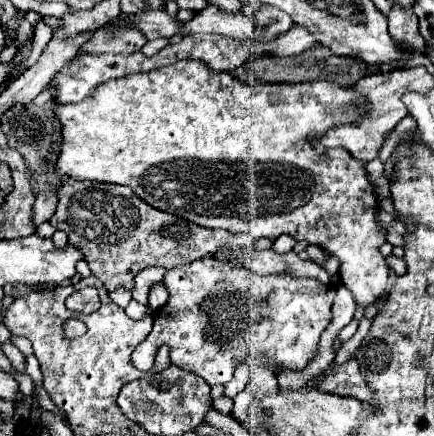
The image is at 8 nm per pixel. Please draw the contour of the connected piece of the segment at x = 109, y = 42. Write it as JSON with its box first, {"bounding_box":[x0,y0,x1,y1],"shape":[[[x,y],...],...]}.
{"bounding_box":[79,28,147,54],"shape":[[[107,28],[99,30],[91,36],[89,42],[85,42],[79,50],[79,54],[97,54],[97,52],[113,52],[113,54],[131,54],[143,48],[147,40],[143,40],[141,32],[127,30],[127,28]]]}

